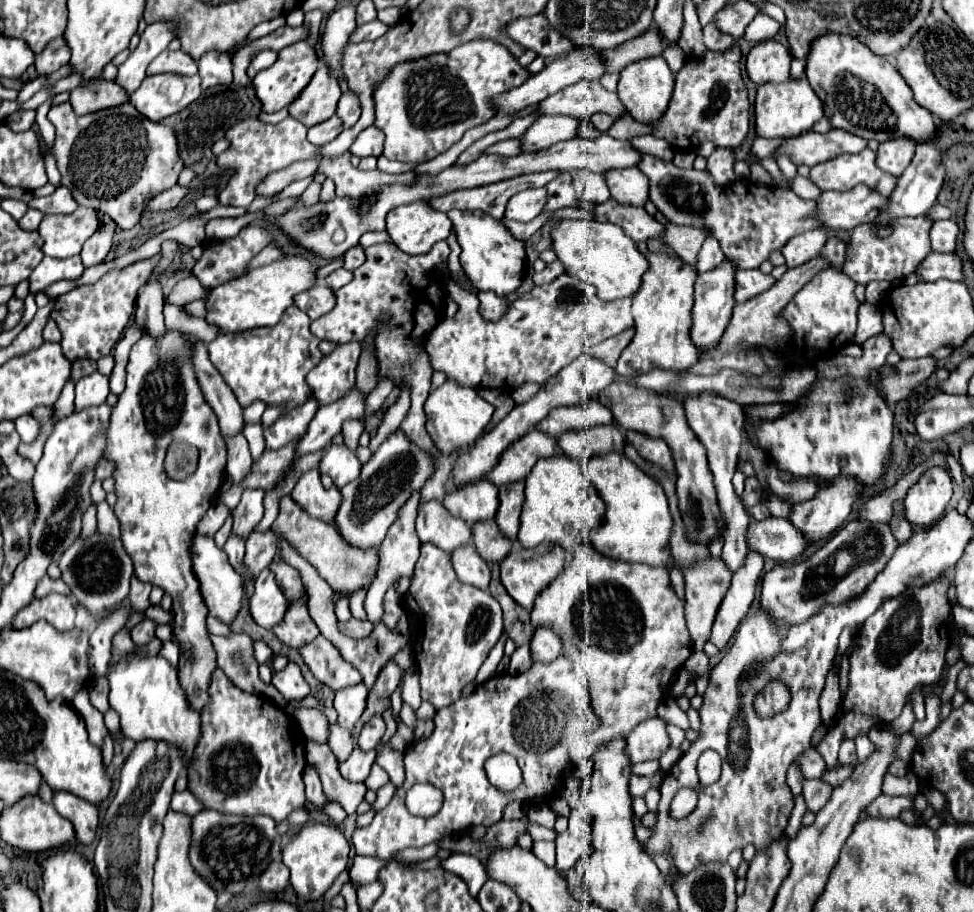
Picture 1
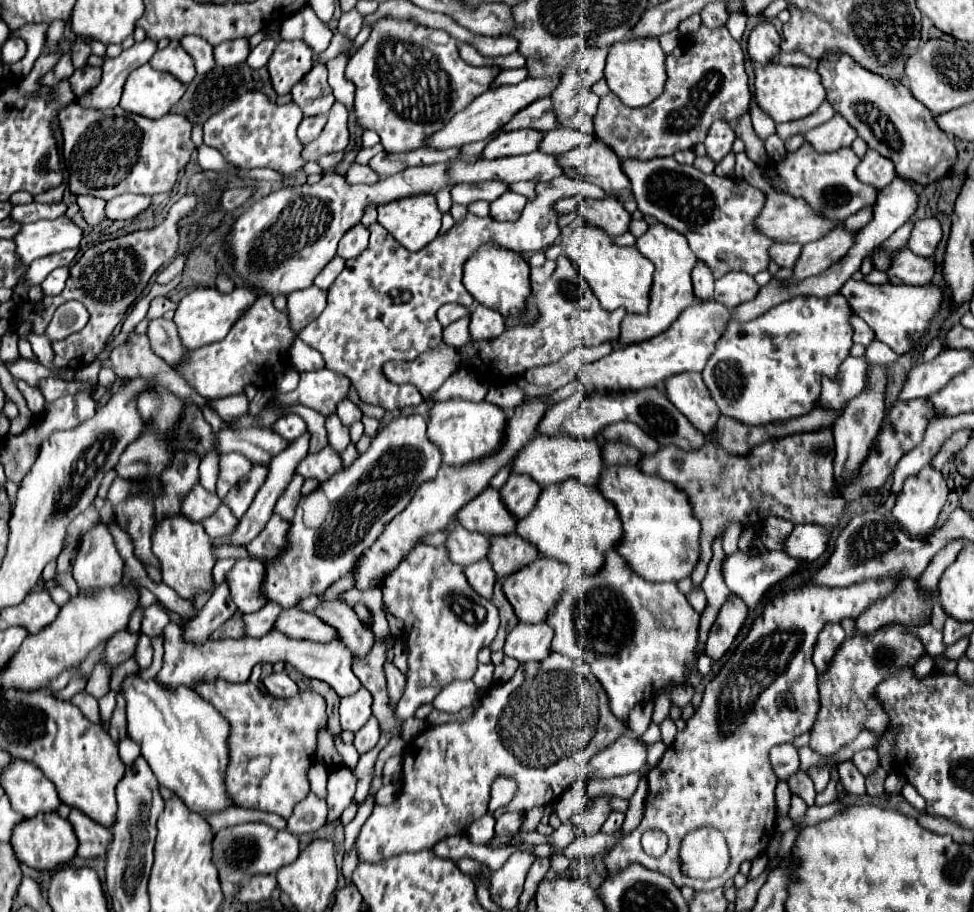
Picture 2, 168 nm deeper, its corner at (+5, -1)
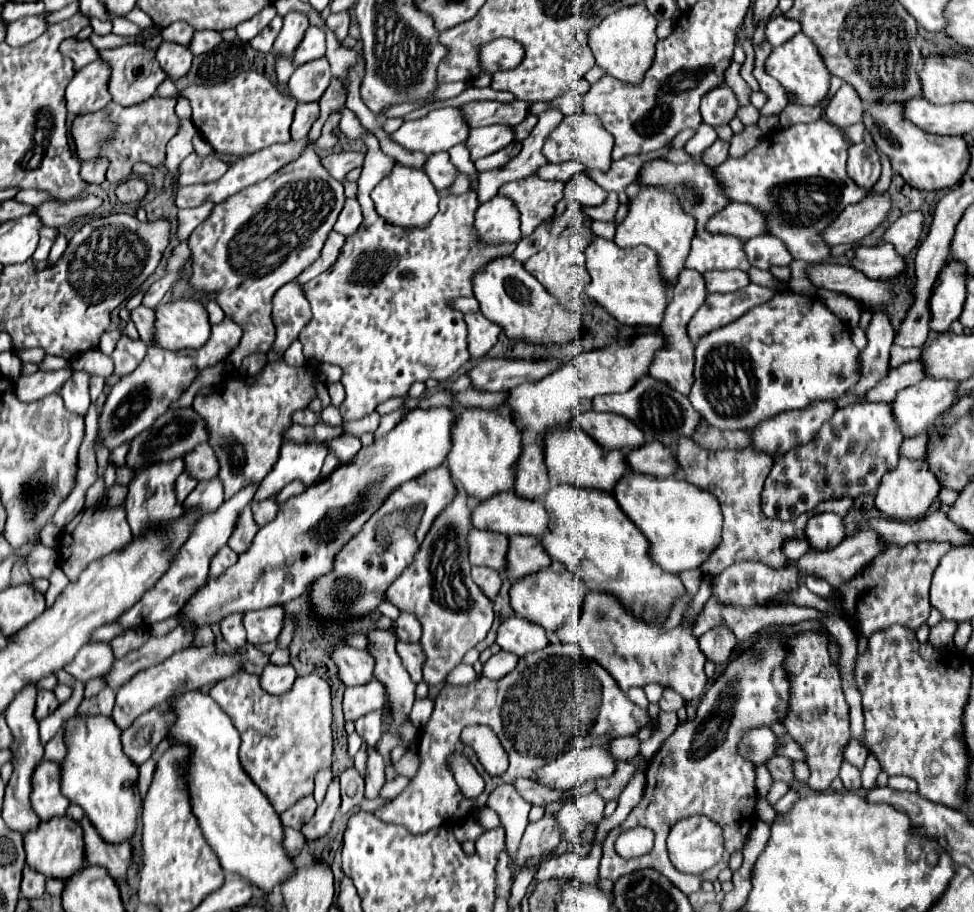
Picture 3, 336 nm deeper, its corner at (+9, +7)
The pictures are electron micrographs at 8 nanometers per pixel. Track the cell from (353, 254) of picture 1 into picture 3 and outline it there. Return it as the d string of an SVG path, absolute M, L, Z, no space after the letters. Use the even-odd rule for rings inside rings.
M346 199L346 205L344 205L344 209L342 209L342 213L340 213L340 217L334 225L334 231L348 237L348 235L358 231L360 223L362 223L362 213L360 213L358 201L356 199Z

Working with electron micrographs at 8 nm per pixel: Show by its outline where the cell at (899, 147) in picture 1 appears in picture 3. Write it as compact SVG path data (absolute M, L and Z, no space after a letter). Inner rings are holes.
M858 143L848 153L848 175L864 189L870 189L880 177L880 155L874 147Z

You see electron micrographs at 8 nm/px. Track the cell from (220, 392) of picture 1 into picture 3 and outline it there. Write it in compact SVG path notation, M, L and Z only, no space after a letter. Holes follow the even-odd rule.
M144 305L136 307L132 313L130 313L138 333L140 333L140 339L148 345L148 347L156 347L156 337L154 337L154 321L156 321L156 311L154 309L148 309Z

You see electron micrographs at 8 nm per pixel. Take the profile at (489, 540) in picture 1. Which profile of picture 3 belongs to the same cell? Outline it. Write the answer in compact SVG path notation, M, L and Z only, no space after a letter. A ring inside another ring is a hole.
M512 535L508 537L508 557L506 557L506 577L510 581L520 579L524 573L540 571L552 563L548 553L544 553L544 547L538 537L532 535ZM538 541L538 549L536 549Z

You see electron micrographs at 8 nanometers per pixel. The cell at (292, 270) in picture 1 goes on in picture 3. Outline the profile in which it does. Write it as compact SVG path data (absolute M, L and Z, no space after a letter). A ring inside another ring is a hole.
M188 297L158 305L154 335L162 349L202 347L210 337L210 321L204 303L196 297Z

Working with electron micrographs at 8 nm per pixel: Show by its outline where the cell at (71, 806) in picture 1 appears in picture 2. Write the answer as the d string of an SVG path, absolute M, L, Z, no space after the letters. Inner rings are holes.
M72 809L68 821L72 823L72 827L78 835L78 841L80 841L78 857L82 857L82 859L102 857L104 859L108 843L112 841L112 831L104 829L100 823L92 821L84 813L80 813L78 809Z

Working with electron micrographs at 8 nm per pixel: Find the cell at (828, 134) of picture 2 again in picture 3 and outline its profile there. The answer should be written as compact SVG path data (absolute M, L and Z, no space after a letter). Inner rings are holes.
M842 83L842 87L836 91L830 105L826 107L826 119L838 129L846 129L860 121L862 111L864 111L864 103L860 101L860 97L856 97L852 85Z

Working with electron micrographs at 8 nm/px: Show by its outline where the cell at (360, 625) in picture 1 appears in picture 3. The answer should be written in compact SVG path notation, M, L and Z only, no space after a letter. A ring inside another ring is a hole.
M272 605L268 609L258 609L244 613L244 627L248 631L248 643L264 645L278 639L284 627L284 607Z

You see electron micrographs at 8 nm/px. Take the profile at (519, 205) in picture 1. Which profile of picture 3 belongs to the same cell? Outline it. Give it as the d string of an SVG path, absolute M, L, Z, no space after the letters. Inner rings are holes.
M496 195L484 205L478 207L476 211L476 233L482 237L486 243L504 243L504 241L518 241L520 239L520 213L516 213L516 205L504 197Z

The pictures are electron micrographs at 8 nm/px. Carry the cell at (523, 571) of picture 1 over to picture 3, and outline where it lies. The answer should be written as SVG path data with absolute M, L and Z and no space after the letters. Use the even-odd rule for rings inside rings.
M552 561L550 567L530 573L528 577L518 579L510 587L510 605L514 613L532 623L542 625L546 633L552 633L556 627L560 627L570 611L580 611L582 601L584 601L582 581L574 573L570 573L560 561Z

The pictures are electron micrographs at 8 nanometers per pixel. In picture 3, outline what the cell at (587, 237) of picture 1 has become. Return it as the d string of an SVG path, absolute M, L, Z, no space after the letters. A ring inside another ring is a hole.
M594 237L586 247L586 267L592 277L586 293L624 325L660 327L668 303L668 291L658 273L656 253L648 247L620 249L614 241Z

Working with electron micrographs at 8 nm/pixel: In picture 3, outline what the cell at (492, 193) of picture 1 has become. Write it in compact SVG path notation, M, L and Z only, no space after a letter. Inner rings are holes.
M434 153L434 155L430 155L424 171L428 173L430 181L434 183L434 187L438 191L444 191L444 189L452 187L452 183L458 177L458 169L452 165L448 153Z

